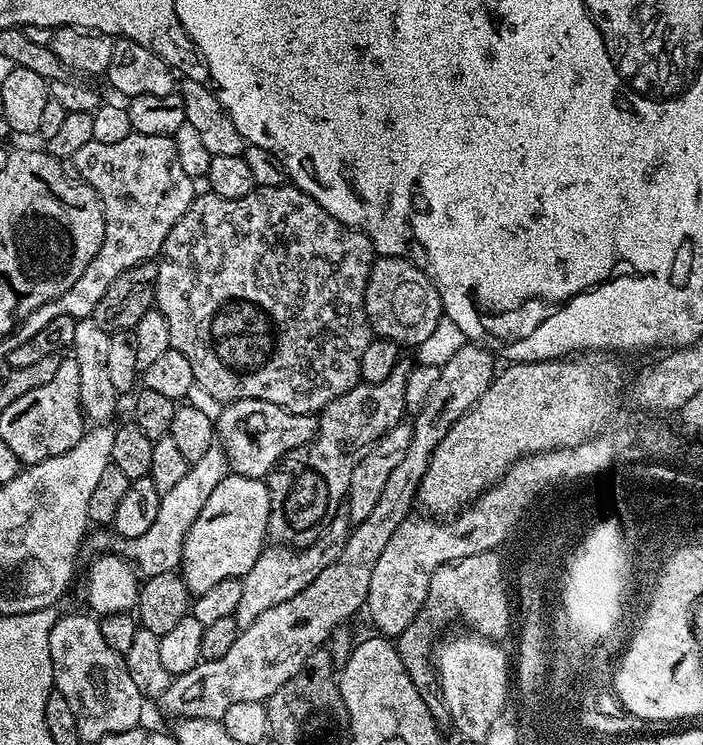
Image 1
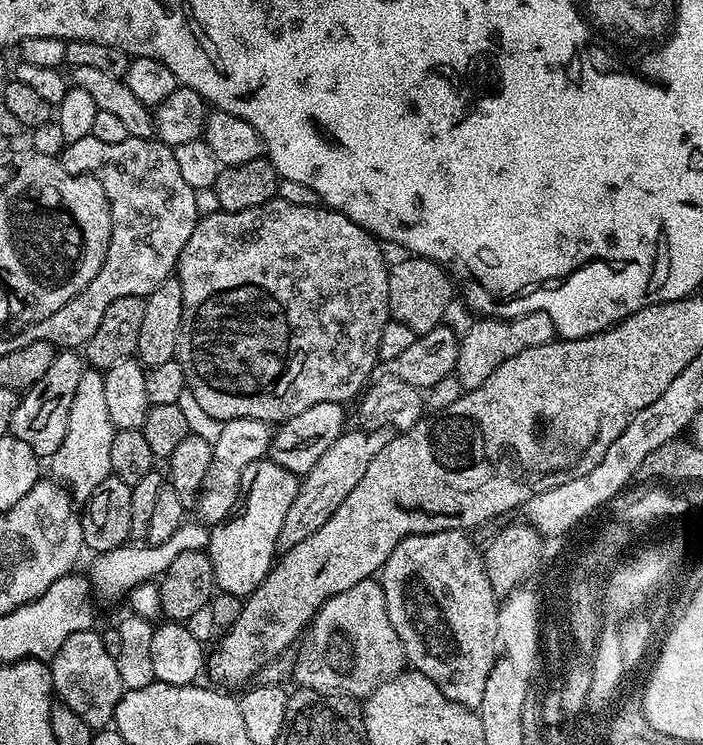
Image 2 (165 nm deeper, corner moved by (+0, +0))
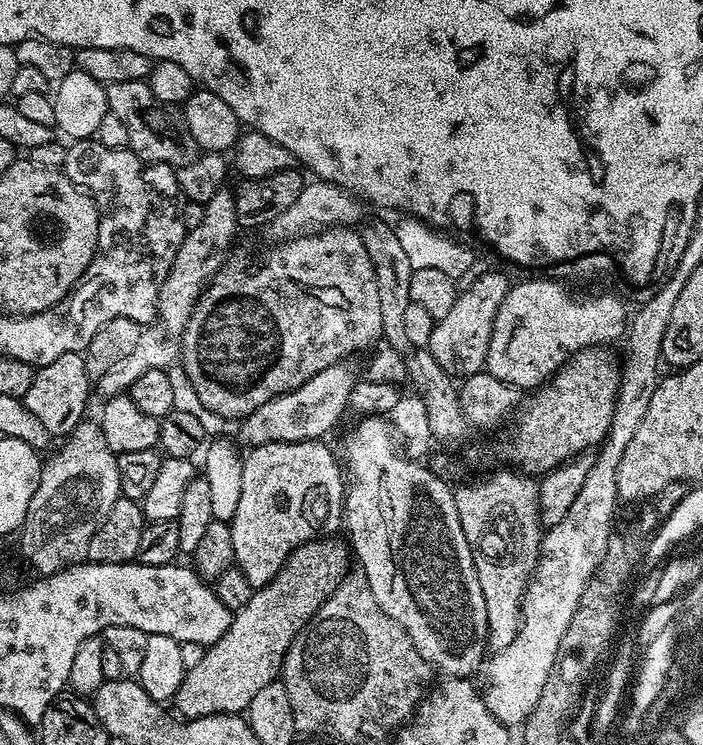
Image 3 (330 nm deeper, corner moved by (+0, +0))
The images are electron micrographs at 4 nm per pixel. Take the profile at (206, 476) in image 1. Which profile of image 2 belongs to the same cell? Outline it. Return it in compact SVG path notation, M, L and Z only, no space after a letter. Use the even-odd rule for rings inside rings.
M238 418L237 420L223 421L222 434L218 434L218 442L212 446L210 468L206 475L204 475L204 480L201 484L203 490L198 496L198 501L200 500L198 510L201 514L199 514L199 517L204 519L207 525L211 526L213 524L219 524L239 503L242 470L244 470L250 462L261 459L269 453L272 446L272 434L273 429L263 420L255 420L254 418Z

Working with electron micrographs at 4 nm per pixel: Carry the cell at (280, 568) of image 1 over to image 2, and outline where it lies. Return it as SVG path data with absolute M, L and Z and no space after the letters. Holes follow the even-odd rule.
M363 430L364 432L345 431L344 435L314 462L314 466L300 480L300 490L294 500L294 506L286 514L286 522L282 522L282 534L280 535L279 547L287 550L293 548L298 542L303 542L318 530L318 526L326 526L326 518L342 506L346 494L358 486L358 478L366 474L366 466L370 466L370 458L382 450L390 439L389 433L384 430Z

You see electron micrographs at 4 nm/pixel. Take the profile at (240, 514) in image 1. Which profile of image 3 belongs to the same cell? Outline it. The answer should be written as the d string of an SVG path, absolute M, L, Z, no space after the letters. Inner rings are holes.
M320 440L257 444L249 452L252 453L243 457L242 494L239 495L238 508L234 511L230 525L235 567L246 574L250 586L255 590L266 586L276 577L293 550L321 535L320 527L327 522L332 508L343 509L346 480L337 453L335 456Z

